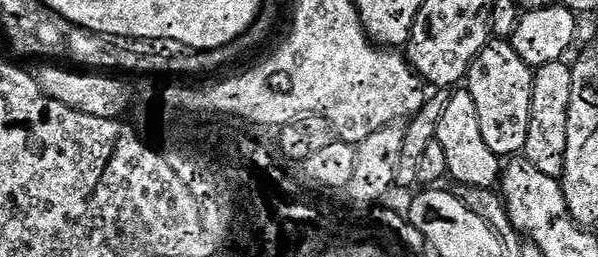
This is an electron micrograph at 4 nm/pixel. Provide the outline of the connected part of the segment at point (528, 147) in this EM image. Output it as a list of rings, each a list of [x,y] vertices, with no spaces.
[[[560,61],[534,68],[529,137],[525,141],[522,154],[530,163],[537,165],[541,173],[549,173],[549,177],[554,179],[562,176],[565,165],[565,133],[569,113],[569,93],[572,89],[573,77],[566,62]]]

